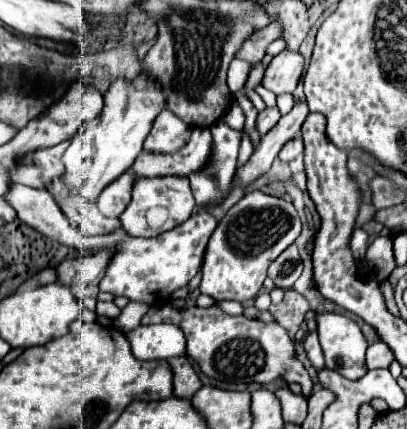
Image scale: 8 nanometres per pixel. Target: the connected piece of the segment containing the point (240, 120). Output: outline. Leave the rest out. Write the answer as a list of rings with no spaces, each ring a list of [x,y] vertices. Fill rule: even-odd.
[[[233,102],[233,104],[229,106],[229,110],[227,110],[227,116],[225,116],[223,120],[227,120],[227,122],[229,122],[229,126],[243,128],[243,124],[245,124],[245,114],[243,114],[241,106],[239,106],[237,102]]]

